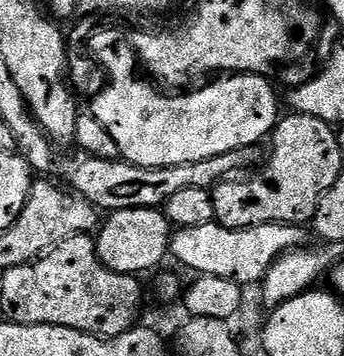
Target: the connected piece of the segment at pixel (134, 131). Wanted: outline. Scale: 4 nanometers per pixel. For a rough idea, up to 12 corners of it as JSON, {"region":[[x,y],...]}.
{"region":[[115,30],[91,38],[109,75],[89,113],[119,158],[169,168],[259,146],[281,117],[272,79],[190,92],[138,78]]}

